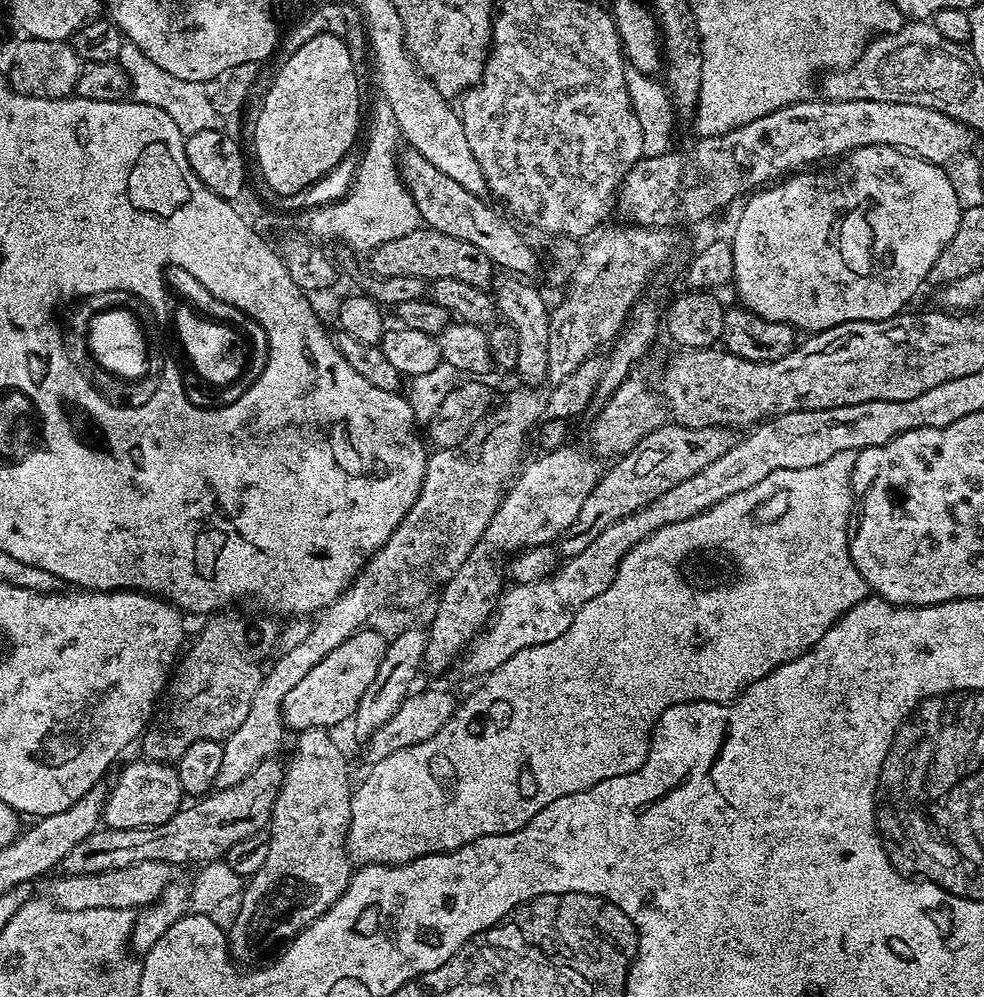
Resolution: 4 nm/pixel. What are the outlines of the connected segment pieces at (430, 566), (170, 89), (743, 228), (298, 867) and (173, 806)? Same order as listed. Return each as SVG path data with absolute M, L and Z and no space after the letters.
M512 392L505 404L497 403L482 417L458 446L436 448L433 456L431 453L427 457L428 468L424 472L422 490L414 506L410 506L406 518L398 522L394 534L390 534L388 541L373 556L368 557L367 564L352 579L348 589L329 608L315 617L307 638L299 646L294 646L290 654L277 655L272 669L269 672L267 669L261 675L258 690L254 690L254 702L250 702L250 710L246 713L246 722L242 722L242 726L238 726L238 730L234 730L234 734L223 741L222 766L218 766L215 782L217 789L229 788L242 782L242 778L249 776L262 761L273 759L277 755L276 751L284 740L284 732L286 733L286 725L280 714L286 694L290 694L290 690L294 690L294 686L298 686L298 682L302 682L302 678L306 678L306 674L310 674L310 670L314 670L314 666L318 666L318 662L322 662L322 658L326 658L330 650L338 650L338 646L342 646L346 638L353 636L371 621L368 619L375 612L384 612L387 608L416 608L428 599L431 601L434 594L439 593L450 578L454 578L458 566L462 566L462 562L470 558L470 550L478 546L478 542L484 537L486 526L490 526L490 518L494 518L502 493L509 487L521 463L520 450L524 446L524 435L528 431L531 433L541 423L544 403L540 396L538 398L528 392Z
M127 42L120 45L118 63L128 75L131 99L135 103L162 110L162 114L167 114L170 122L174 122L174 126L178 126L178 130L183 132L185 137L198 134L198 130L214 130L221 127L222 118L207 98L203 84L186 82L186 78L174 78L174 74L162 70L158 62L150 62L150 58L146 58L146 54L138 50L138 46Z
M866 146L859 148L853 152L849 152L847 156L839 161L840 164L833 170L832 176L828 172L812 172L816 170L808 170L803 174L792 174L787 178L781 179L779 182L773 183L771 186L765 187L763 190L757 191L755 194L747 197L744 209L740 212L740 217L736 220L736 233L730 236L732 246L732 257L734 258L734 270L732 271L732 279L734 281L734 289L740 295L739 303L743 307L750 309L754 314L758 314L762 318L772 320L776 324L791 324L793 328L804 334L815 334L825 332L828 328L838 326L842 322L854 322L855 320L885 320L891 316L898 316L901 312L909 307L908 303L912 300L912 295L919 290L920 287L925 287L928 275L930 274L930 266L934 266L934 262L938 258L938 254L942 254L942 250L950 242L950 238L954 238L954 230L958 230L958 222L960 221L961 206L958 198L954 194L954 186L950 179L949 173L945 171L941 165L932 164L928 160L922 160L919 156L913 156L909 153L900 151L899 148L887 148L886 146Z
M308 728L295 737L296 749L286 760L284 781L280 783L280 792L272 807L272 819L266 829L270 851L266 853L266 862L262 862L262 867L243 885L236 921L226 932L228 951L232 953L233 961L241 965L252 966L263 961L260 959L268 947L279 949L287 945L289 940L326 914L326 910L342 898L352 880L354 865L348 859L348 827L354 784L348 781L348 760L343 750L332 741L332 735L326 728Z
M137 758L117 774L116 781L111 781L102 820L107 827L122 830L158 826L180 811L184 799L180 779L172 764Z

